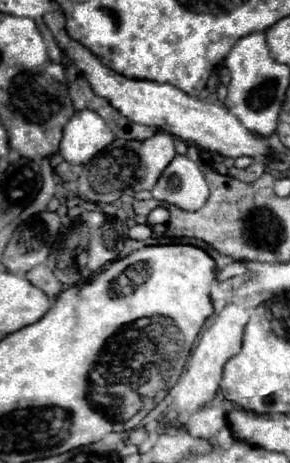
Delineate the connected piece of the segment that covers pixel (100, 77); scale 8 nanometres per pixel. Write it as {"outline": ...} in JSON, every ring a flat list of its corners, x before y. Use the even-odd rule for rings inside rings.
{"outline":[[97,60,97,66,81,66,81,70,85,72,91,88,99,96,107,98,111,102,111,106,115,106,127,120,131,120,135,124,159,128,183,142,191,142,199,148,219,152,221,156,229,156,229,158,241,158,241,156,261,158,269,152,267,144,263,144,253,132,247,132,239,124,239,120,235,116,231,116,231,112,227,112,223,102,216,96,197,98,181,92,179,88,175,88,171,84,127,78,127,76,121,76,121,74,101,66,99,60]]}

